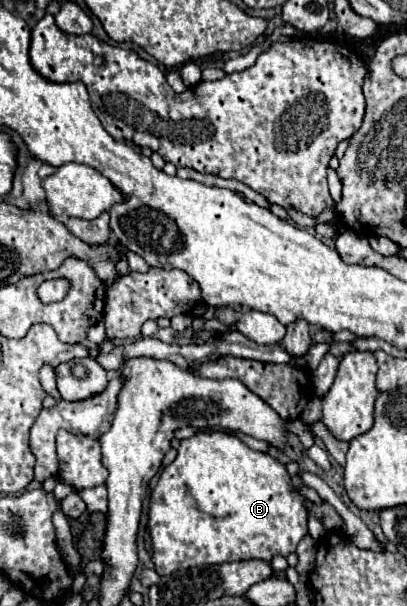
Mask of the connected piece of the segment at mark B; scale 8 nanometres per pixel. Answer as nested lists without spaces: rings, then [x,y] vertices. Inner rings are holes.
[[[196,432],[192,438],[186,438],[186,440],[180,442],[176,460],[170,466],[166,466],[164,472],[160,474],[158,484],[154,486],[154,490],[150,494],[146,528],[148,528],[150,538],[152,538],[152,548],[154,548],[152,560],[156,564],[156,572],[160,576],[166,576],[166,574],[172,574],[176,570],[188,570],[188,568],[194,568],[194,566],[242,562],[242,560],[248,560],[248,558],[270,562],[274,556],[288,556],[290,552],[296,550],[298,542],[308,534],[306,520],[308,520],[308,510],[304,510],[304,502],[300,502],[300,498],[296,498],[296,494],[292,494],[292,478],[290,478],[290,474],[288,474],[288,470],[286,470],[286,466],[282,462],[278,462],[276,458],[272,458],[266,452],[256,452],[256,450],[248,448],[234,434],[226,434],[226,432]]]

